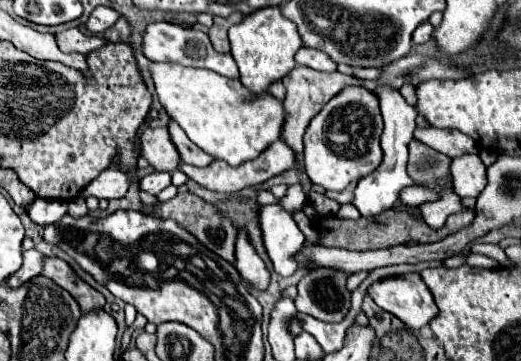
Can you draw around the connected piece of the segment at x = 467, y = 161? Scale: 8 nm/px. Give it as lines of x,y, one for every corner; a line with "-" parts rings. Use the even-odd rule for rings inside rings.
464,154
452,160
454,190
460,196
478,196
486,186
486,166
478,154

